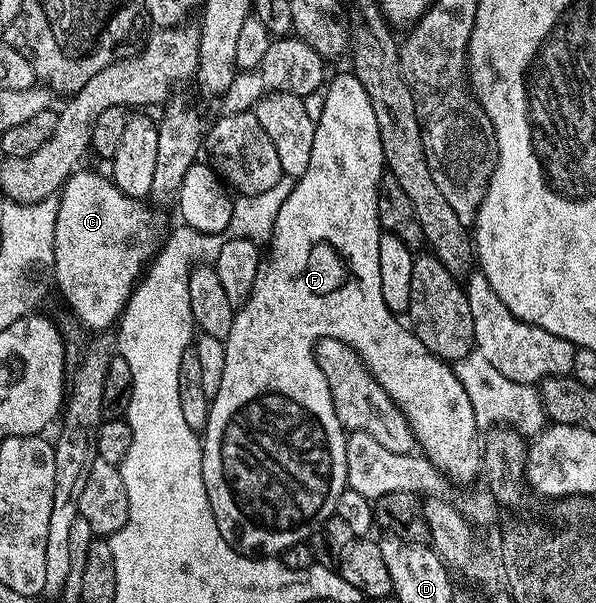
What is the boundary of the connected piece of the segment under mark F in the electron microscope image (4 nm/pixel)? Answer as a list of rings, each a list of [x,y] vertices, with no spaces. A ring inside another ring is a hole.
[[[350,71],[343,72],[340,76],[330,77],[326,85],[324,96],[324,109],[319,121],[315,122],[315,133],[313,134],[313,151],[309,154],[309,170],[296,179],[291,188],[289,198],[281,202],[281,210],[277,210],[275,225],[271,231],[269,247],[262,257],[257,270],[256,281],[253,284],[251,296],[235,313],[233,326],[229,330],[227,339],[223,341],[225,346],[225,374],[221,374],[221,387],[217,394],[210,397],[211,409],[207,419],[207,427],[201,436],[203,445],[203,481],[209,498],[209,506],[213,510],[213,518],[217,518],[217,530],[229,542],[232,548],[242,552],[244,556],[257,556],[260,558],[278,557],[284,550],[294,544],[302,544],[310,541],[311,535],[324,524],[328,518],[335,515],[337,498],[341,498],[343,492],[331,492],[327,488],[327,456],[315,456],[315,432],[295,432],[295,420],[283,420],[283,416],[255,416],[255,392],[287,392],[287,396],[295,396],[295,376],[291,372],[299,372],[299,380],[303,380],[303,372],[311,376],[315,372],[317,362],[315,361],[315,342],[328,336],[345,342],[363,360],[363,365],[371,371],[371,377],[389,394],[389,398],[403,411],[407,419],[407,425],[415,435],[416,445],[421,449],[422,455],[443,472],[451,481],[452,485],[471,484],[475,475],[481,472],[481,429],[475,424],[474,416],[470,413],[466,394],[463,386],[455,376],[455,369],[446,360],[441,360],[433,355],[426,346],[421,343],[414,332],[402,319],[396,318],[385,306],[385,298],[381,298],[381,266],[379,265],[379,238],[381,229],[379,227],[379,215],[377,214],[377,194],[379,185],[382,184],[385,175],[383,162],[383,151],[381,150],[381,134],[377,134],[377,117],[373,114],[373,105],[369,103],[369,94],[365,94],[365,86]]]

